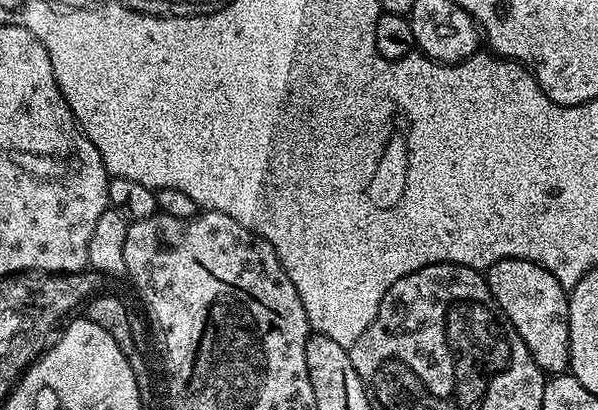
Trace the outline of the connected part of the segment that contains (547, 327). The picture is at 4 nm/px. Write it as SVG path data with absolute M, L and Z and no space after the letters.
M503 258L487 267L485 277L489 292L495 297L513 328L517 328L521 340L525 340L525 348L529 348L536 364L551 376L564 373L571 365L567 303L569 294L557 280L557 276L553 276L553 272L536 262Z

